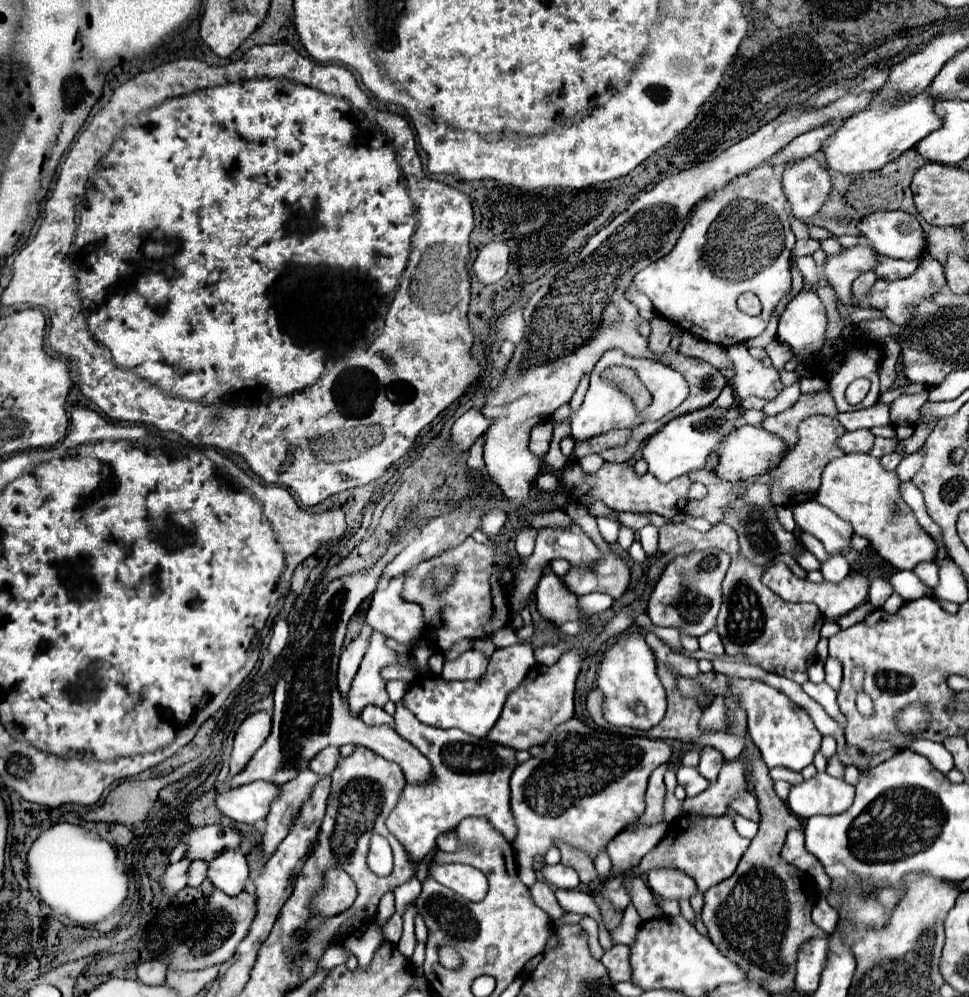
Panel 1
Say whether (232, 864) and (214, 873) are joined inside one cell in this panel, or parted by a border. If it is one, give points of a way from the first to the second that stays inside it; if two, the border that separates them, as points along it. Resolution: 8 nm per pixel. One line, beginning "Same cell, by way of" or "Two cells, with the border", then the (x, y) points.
Same cell, by way of (217, 874)

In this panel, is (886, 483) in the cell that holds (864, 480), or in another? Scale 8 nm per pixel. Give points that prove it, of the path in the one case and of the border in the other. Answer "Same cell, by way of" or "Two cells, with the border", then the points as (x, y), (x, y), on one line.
Same cell, by way of (874, 486)

